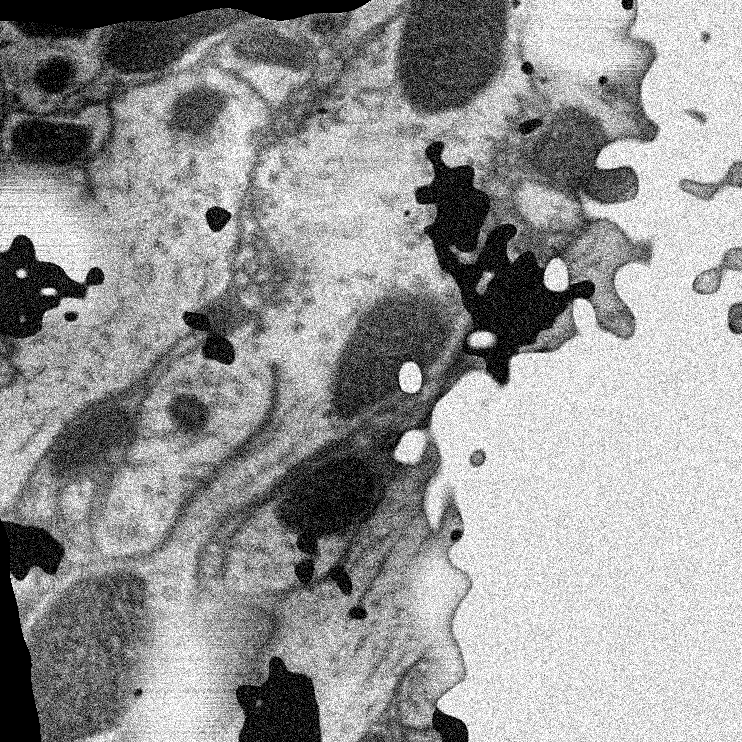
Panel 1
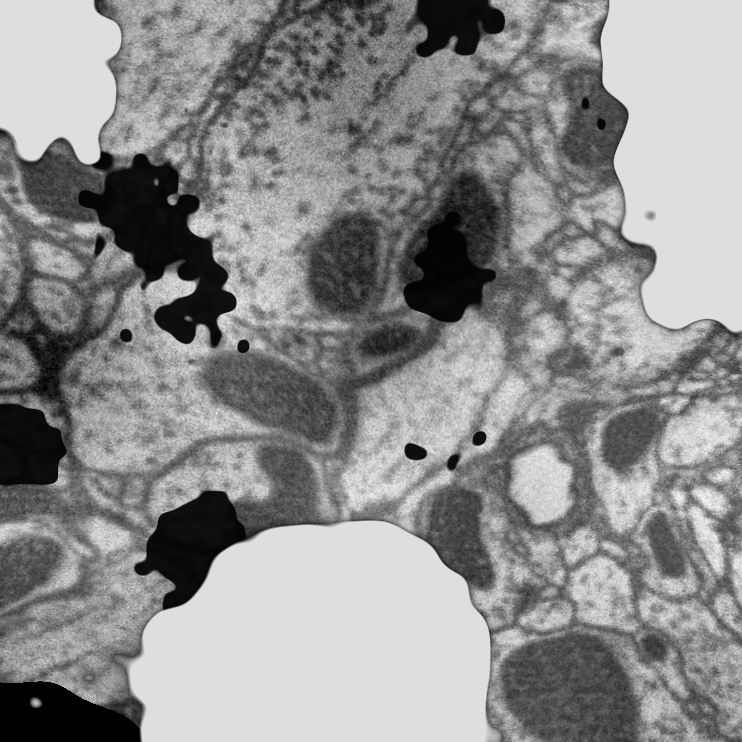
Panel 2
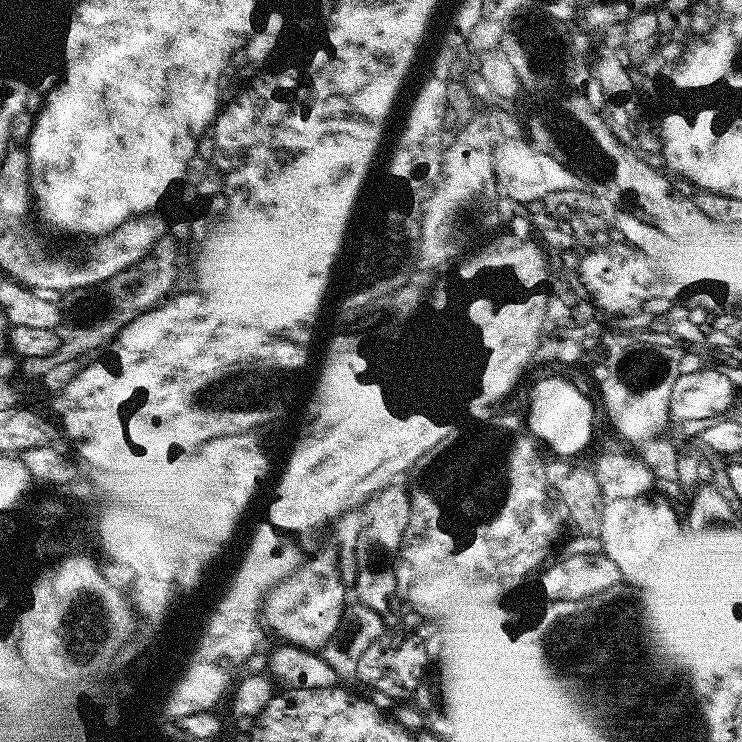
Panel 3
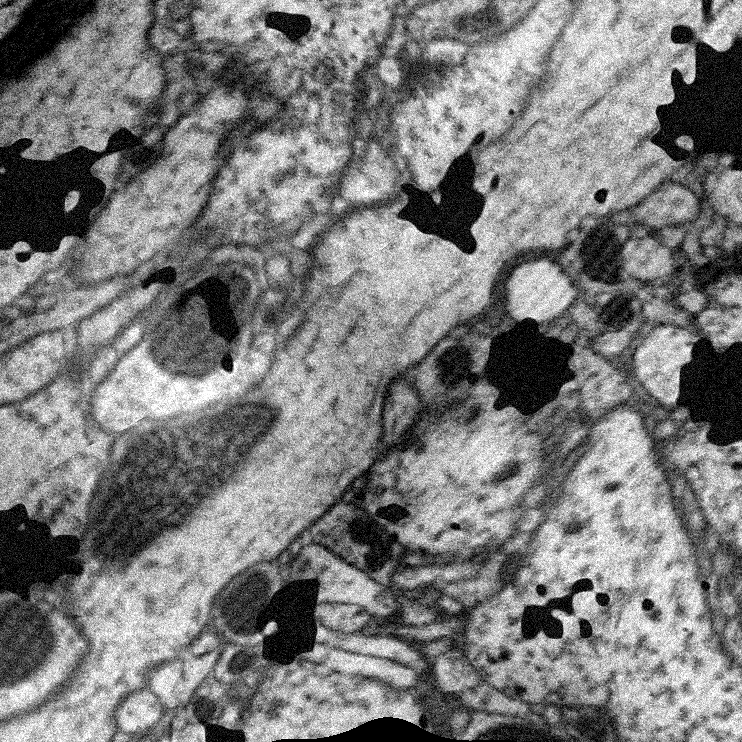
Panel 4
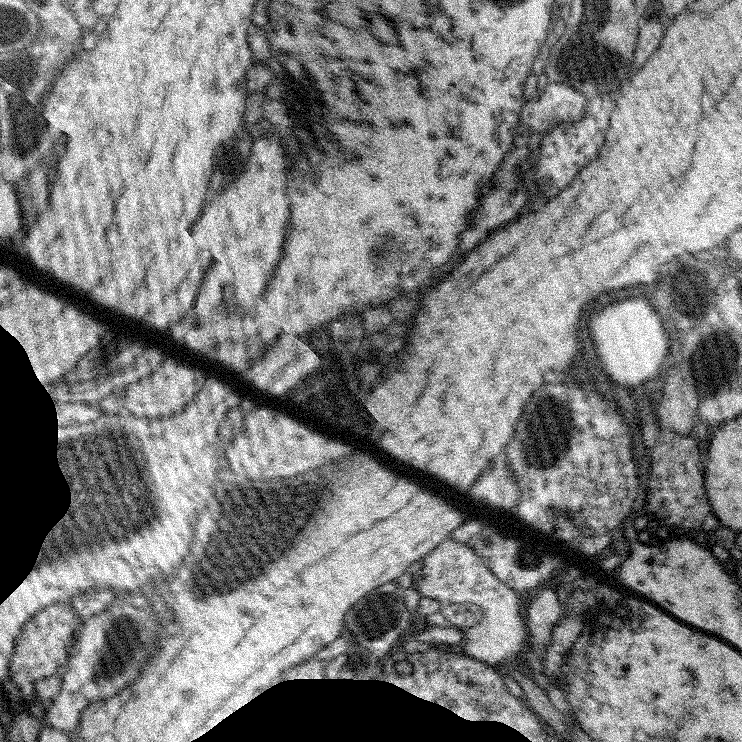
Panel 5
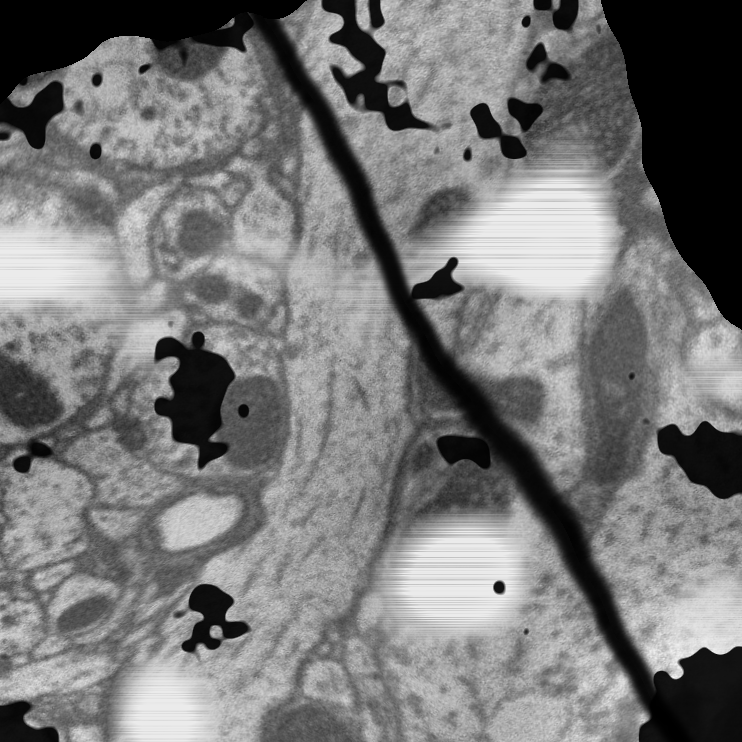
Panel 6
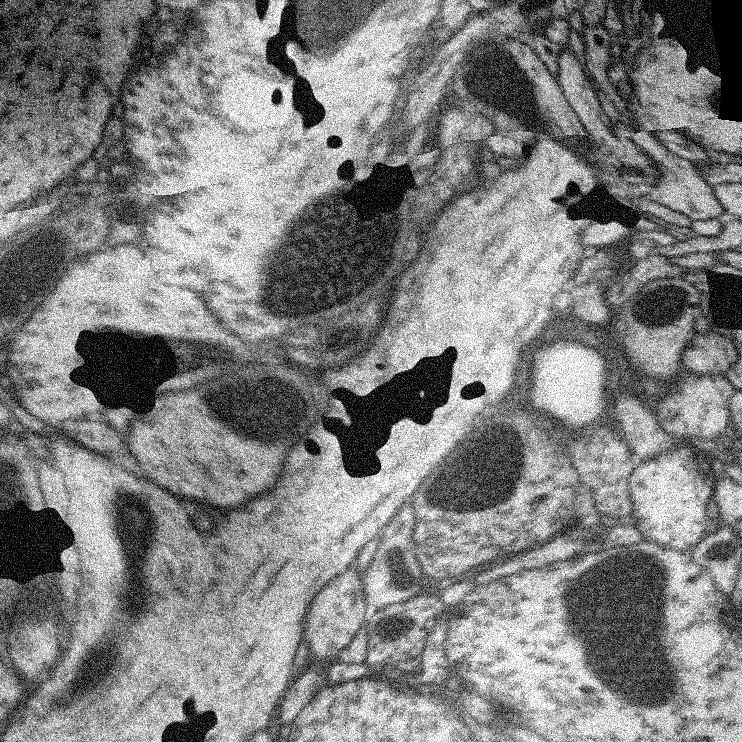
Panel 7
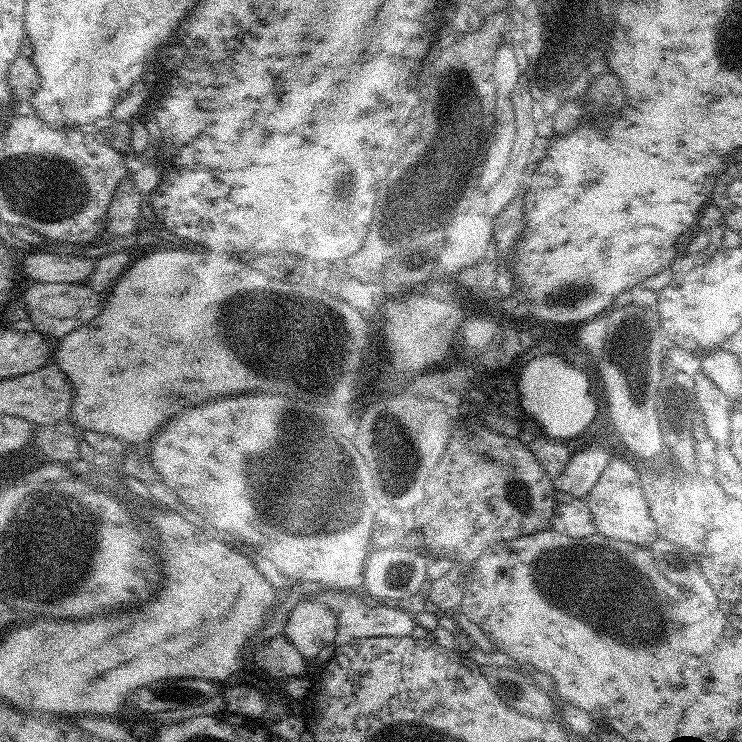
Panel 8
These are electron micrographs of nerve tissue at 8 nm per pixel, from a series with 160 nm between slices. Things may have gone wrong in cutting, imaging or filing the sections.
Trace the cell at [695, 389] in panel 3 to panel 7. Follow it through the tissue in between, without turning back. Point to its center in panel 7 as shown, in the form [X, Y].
[710, 353]

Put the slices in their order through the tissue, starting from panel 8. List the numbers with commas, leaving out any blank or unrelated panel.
8, 2, 3, 7, 6, 1, 5, 4

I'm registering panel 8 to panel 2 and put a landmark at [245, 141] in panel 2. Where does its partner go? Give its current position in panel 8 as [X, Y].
[201, 111]

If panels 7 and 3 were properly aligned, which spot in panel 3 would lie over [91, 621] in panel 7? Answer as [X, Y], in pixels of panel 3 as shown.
[122, 641]

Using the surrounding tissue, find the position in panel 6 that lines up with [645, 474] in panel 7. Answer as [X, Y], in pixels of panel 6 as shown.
[80, 482]

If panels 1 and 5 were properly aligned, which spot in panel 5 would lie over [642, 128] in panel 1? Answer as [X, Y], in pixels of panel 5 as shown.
[644, 28]

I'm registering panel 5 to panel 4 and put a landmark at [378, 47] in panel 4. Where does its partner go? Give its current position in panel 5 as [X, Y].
[503, 98]

